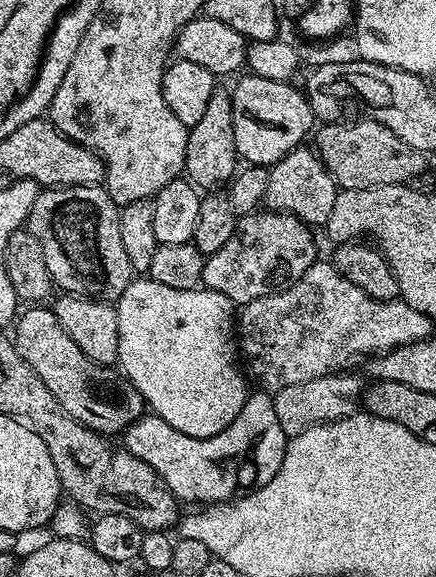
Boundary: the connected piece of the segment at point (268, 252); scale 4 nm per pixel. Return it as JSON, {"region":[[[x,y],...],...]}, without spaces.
{"region":[[[260,209],[244,215],[236,222],[233,237],[229,237],[229,241],[225,241],[225,245],[221,245],[217,253],[206,256],[202,286],[209,291],[225,293],[225,297],[229,297],[236,305],[284,291],[286,287],[292,287],[297,281],[301,281],[301,277],[317,262],[315,235],[316,232],[295,215],[284,215],[281,211]]]}

